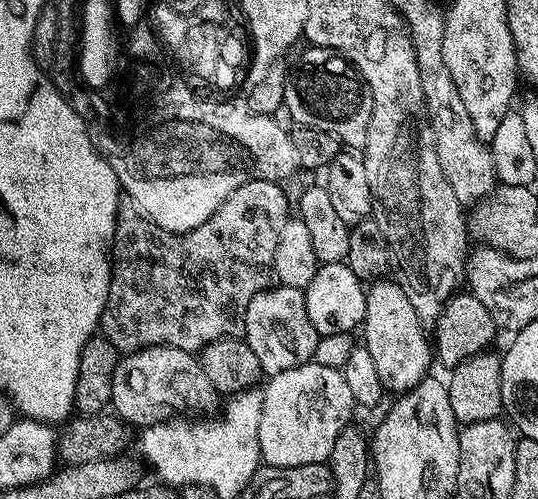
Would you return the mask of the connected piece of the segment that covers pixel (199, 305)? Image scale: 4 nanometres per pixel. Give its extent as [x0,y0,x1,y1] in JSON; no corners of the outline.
[99,181,291,355]

